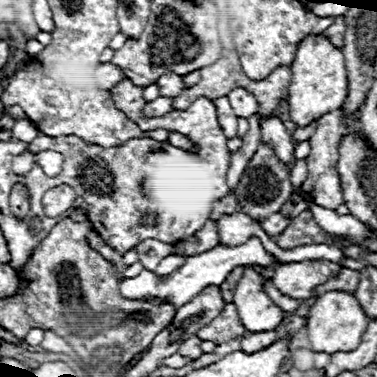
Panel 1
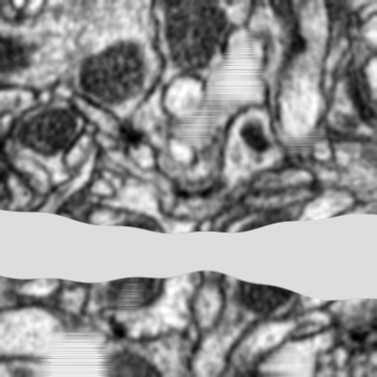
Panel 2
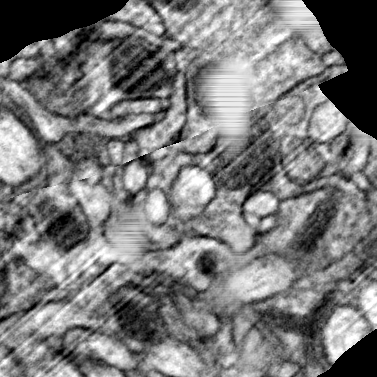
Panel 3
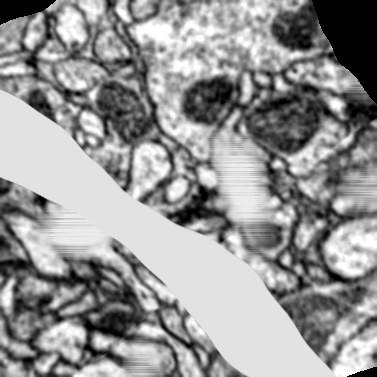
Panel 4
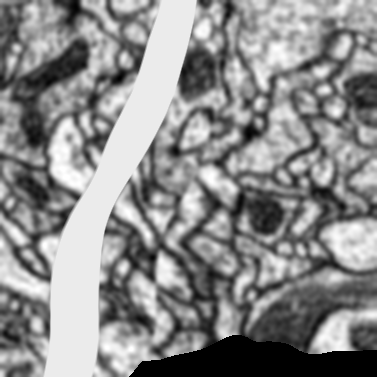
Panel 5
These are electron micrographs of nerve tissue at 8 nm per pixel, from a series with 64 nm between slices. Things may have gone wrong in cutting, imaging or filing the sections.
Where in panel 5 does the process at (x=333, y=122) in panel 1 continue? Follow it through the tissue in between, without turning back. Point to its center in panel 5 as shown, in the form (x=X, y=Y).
(x=271, y=269)

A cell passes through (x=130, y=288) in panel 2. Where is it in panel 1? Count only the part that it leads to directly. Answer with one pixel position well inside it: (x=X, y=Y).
(x=263, y=189)

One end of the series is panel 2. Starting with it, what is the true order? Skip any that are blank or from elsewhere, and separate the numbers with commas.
2, 3, 4, 5, 1

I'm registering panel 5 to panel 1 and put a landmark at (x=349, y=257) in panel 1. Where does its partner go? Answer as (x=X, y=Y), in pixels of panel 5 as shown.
(x=206, y=315)

